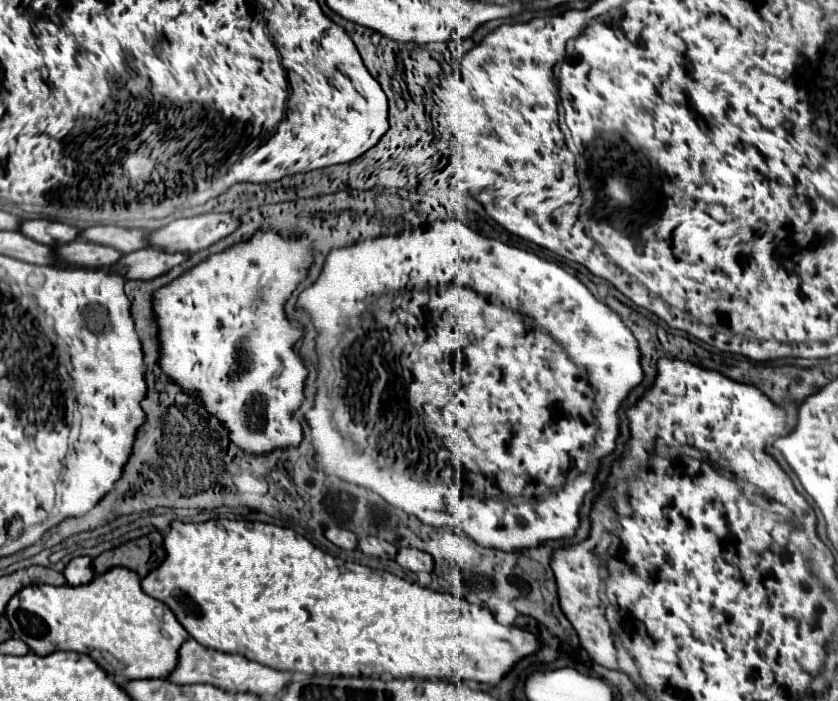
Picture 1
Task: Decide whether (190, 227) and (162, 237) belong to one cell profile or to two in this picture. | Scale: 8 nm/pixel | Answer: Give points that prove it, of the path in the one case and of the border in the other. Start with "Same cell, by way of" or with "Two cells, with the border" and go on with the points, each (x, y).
Same cell, by way of (176, 235)

